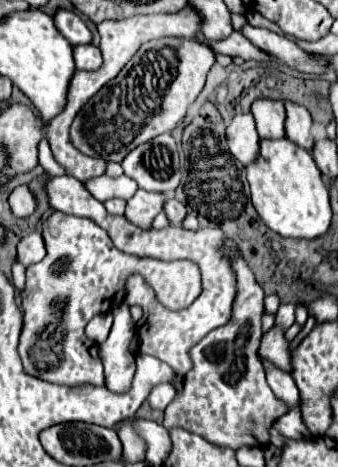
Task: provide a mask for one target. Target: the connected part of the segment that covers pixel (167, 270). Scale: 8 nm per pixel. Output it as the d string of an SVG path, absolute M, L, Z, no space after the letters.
M54 210L42 222L42 238L46 256L26 270L26 288L20 294L24 302L24 328L18 346L24 370L40 380L66 386L104 384L98 348L86 338L84 328L94 316L108 314L124 302L128 276L140 274L170 310L190 306L202 292L200 272L192 260L166 262L126 254L90 218Z

